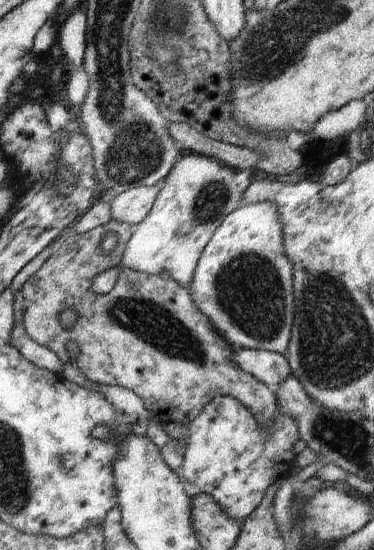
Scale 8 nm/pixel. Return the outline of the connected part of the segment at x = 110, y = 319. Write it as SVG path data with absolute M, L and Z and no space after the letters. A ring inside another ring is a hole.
M110 219L106 224L102 226L98 226L98 228L94 228L90 232L85 232L84 234L76 232L74 229L66 228L52 243L53 253L50 258L44 263L44 266L31 276L28 280L23 280L23 296L24 296L24 328L28 333L28 336L37 342L39 345L48 347L52 352L55 352L60 360L64 364L74 363L91 381L94 383L98 383L99 385L112 385L124 387L125 389L131 390L136 396L140 397L142 404L146 407L146 410L151 412L152 416L160 416L160 418L164 418L164 420L172 420L172 422L182 422L182 424L187 425L194 420L196 416L201 413L201 410L214 398L218 395L230 395L231 397L236 397L236 400L239 400L244 406L247 406L250 409L250 412L253 412L254 418L256 422L267 431L273 427L274 419L277 417L277 413L279 412L277 408L277 398L275 397L275 393L271 391L269 386L266 386L263 382L260 382L257 378L254 378L251 374L244 372L233 360L233 352L230 352L230 345L217 334L216 328L213 327L213 324L208 320L207 316L203 316L203 314L198 310L198 307L192 302L192 297L190 296L189 289L186 286L182 286L176 279L172 277L166 277L165 275L149 275L148 273L141 273L140 271L135 271L129 269L128 267L124 267L122 264L122 255L128 242L128 239L132 236L132 233L135 231L135 225L129 225L128 223L123 223L122 221L118 222L116 219ZM107 231L115 232L118 237L118 243L114 250L111 252L105 252L100 246L100 242L102 242L102 238ZM110 268L119 268L119 276L118 280L115 283L115 286L112 290L106 294L99 295L97 293L93 293L90 290L92 277L100 274L100 272L104 272L105 270L110 270ZM131 284L138 285L138 289L134 290L131 287ZM66 308L72 308L76 313L76 321L71 323L68 328L62 326L60 323L60 314L66 310ZM196 338L208 338L210 340L210 344L212 346L222 346L222 360L214 360L208 352L204 354L202 352L202 348L200 348L200 344L198 344L198 340ZM68 342L76 342L78 344L78 348L80 348L80 355L76 358L76 361L72 360L68 355L68 350L66 349L66 344Z

